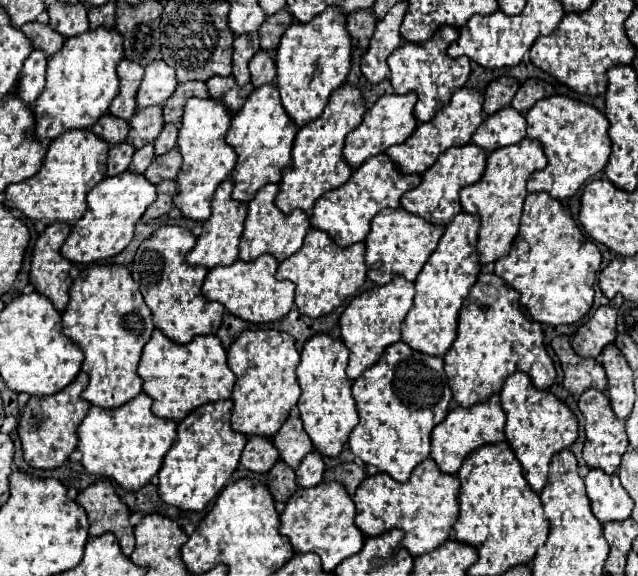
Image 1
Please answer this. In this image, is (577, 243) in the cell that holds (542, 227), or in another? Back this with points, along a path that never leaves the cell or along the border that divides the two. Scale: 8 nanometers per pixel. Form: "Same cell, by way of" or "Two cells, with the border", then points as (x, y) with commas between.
Same cell, by way of (548, 229), (560, 244)

